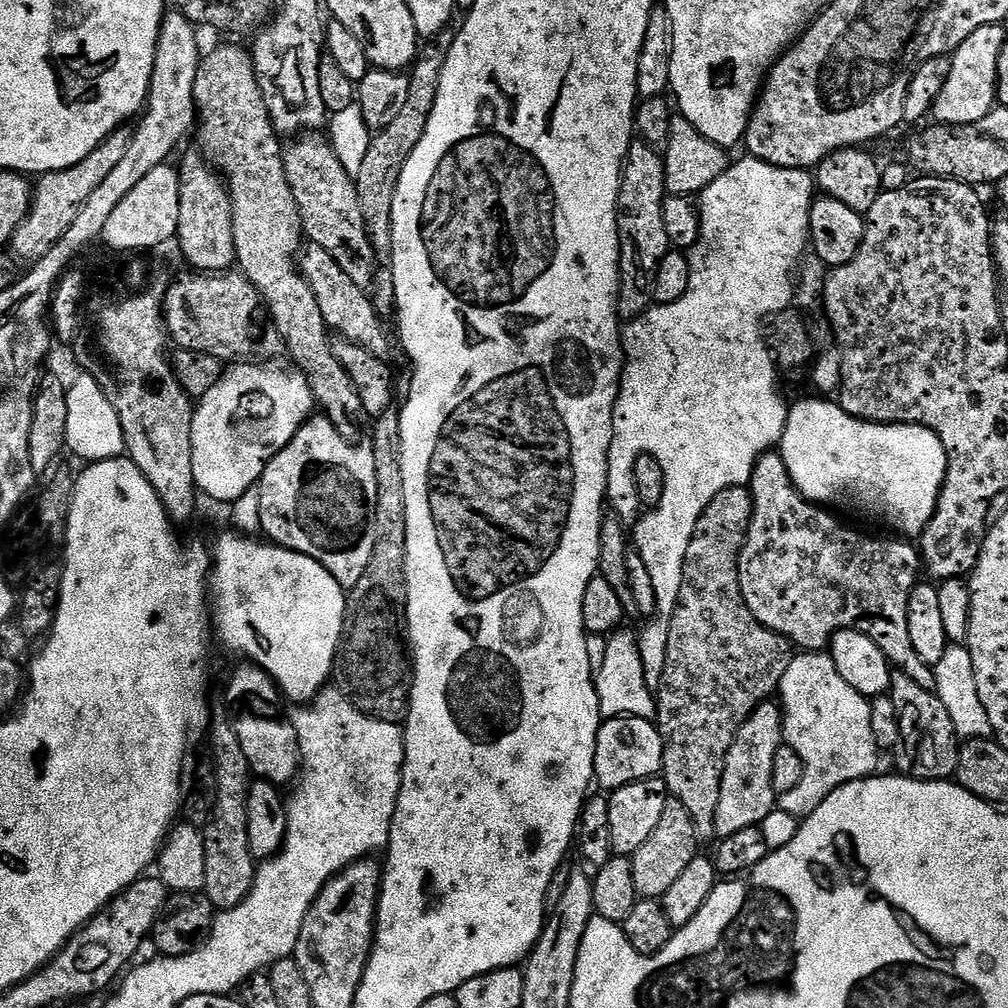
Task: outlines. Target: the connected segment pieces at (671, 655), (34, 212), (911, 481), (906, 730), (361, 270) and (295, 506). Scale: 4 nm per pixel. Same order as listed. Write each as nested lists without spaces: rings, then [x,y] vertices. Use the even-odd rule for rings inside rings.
[[[747,487],[722,490],[722,494],[718,494],[714,498],[714,502],[710,502],[710,506],[706,506],[706,510],[702,510],[702,518],[698,518],[698,526],[694,526],[694,538],[690,538],[690,547],[686,549],[686,562],[682,570],[682,590],[678,590],[678,606],[674,606],[674,614],[671,620],[668,621],[666,670],[662,670],[662,682],[660,683],[660,688],[654,694],[656,697],[654,723],[660,729],[662,746],[664,747],[662,778],[668,787],[669,797],[682,802],[683,809],[690,816],[690,822],[694,824],[694,834],[697,841],[700,842],[704,842],[704,840],[715,841],[717,839],[716,815],[718,814],[718,798],[722,790],[722,774],[724,773],[726,754],[734,742],[736,732],[742,726],[742,722],[746,722],[746,718],[750,718],[750,714],[754,712],[758,705],[777,695],[780,683],[782,682],[782,674],[786,674],[786,670],[790,666],[794,655],[793,645],[787,639],[777,636],[776,633],[771,632],[766,626],[762,626],[762,622],[758,622],[754,618],[754,614],[750,614],[750,610],[742,598],[742,590],[738,586],[738,558],[740,557],[742,546],[746,542],[746,534],[748,533],[751,521],[752,494]]]
[[[128,126],[111,132],[98,147],[90,150],[90,154],[86,154],[86,158],[82,158],[82,162],[78,162],[66,170],[45,172],[37,179],[40,181],[35,181],[32,207],[28,209],[22,226],[18,226],[18,230],[12,235],[10,241],[11,255],[17,261],[20,259],[35,262],[46,254],[50,254],[50,250],[58,242],[58,238],[62,238],[62,234],[66,234],[66,230],[70,230],[74,218],[78,218],[78,210],[82,210],[82,206],[89,200],[90,194],[94,194],[96,187],[115,170],[117,163],[124,157],[130,146],[132,133],[133,129]]]
[[[816,399],[820,400],[800,400],[789,407],[786,430],[778,445],[794,487],[814,504],[832,510],[845,508],[848,512],[861,512],[872,520],[881,520],[901,537],[919,538],[934,518],[940,487],[948,473],[946,450],[938,434],[920,424],[871,424],[846,414],[839,403],[828,401],[831,399]]]
[[[893,671],[890,695],[894,710],[898,710],[900,749],[895,753],[896,764],[903,775],[911,780],[952,780],[956,775],[961,737],[950,722],[950,710],[942,706],[935,692],[922,690],[906,674]]]
[[[296,138],[291,141],[292,145],[284,148],[284,165],[286,166],[286,182],[290,182],[290,190],[294,194],[294,202],[298,202],[298,210],[302,218],[302,226],[304,227],[304,235],[311,243],[322,246],[322,250],[326,250],[326,254],[330,254],[330,258],[334,258],[334,262],[338,262],[338,266],[342,266],[343,272],[347,274],[353,282],[360,288],[368,290],[373,287],[378,271],[378,261],[376,259],[376,251],[370,242],[370,238],[366,234],[366,222],[362,222],[362,206],[358,202],[358,190],[356,189],[356,181],[353,176],[346,174],[346,170],[342,170],[342,162],[338,162],[338,154],[334,154],[331,143],[327,139],[321,140],[300,140],[304,138]]]
[[[323,414],[313,415],[294,434],[294,438],[264,467],[258,485],[262,494],[260,526],[271,543],[314,558],[340,584],[351,590],[358,586],[370,554],[374,554],[374,502],[378,502],[378,486],[374,478],[374,454],[371,443],[352,444]]]

